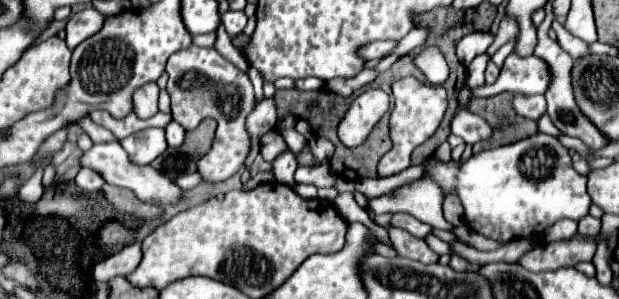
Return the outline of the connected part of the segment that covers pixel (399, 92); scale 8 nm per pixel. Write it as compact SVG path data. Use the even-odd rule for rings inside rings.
M413 76L409 78L401 78L393 84L393 96L395 96L395 106L391 112L391 140L393 140L393 148L391 152L387 152L379 166L377 166L377 176L385 178L385 176L393 176L403 172L405 168L409 168L411 160L411 152L415 146L423 144L427 138L433 136L433 132L437 130L437 126L441 124L445 110L447 110L447 94L443 86L433 86L427 82L421 82ZM429 128L429 130L423 130Z

